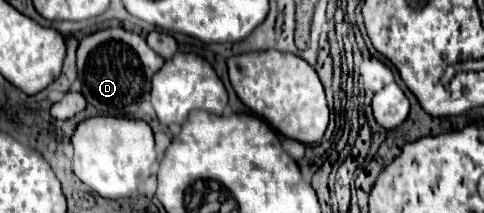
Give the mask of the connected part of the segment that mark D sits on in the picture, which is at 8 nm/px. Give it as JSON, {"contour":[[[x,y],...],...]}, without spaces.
{"contour":[[[106,28],[98,30],[86,38],[82,38],[78,46],[78,78],[82,82],[82,94],[86,96],[88,104],[92,104],[104,116],[122,116],[134,118],[146,94],[150,94],[150,80],[162,68],[164,58],[158,56],[144,40],[144,36],[124,30],[124,28]]]}

